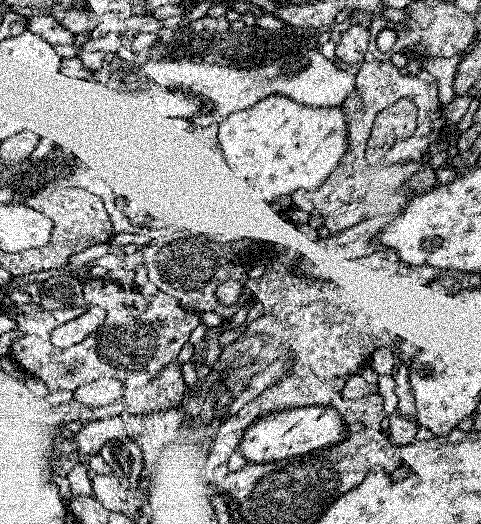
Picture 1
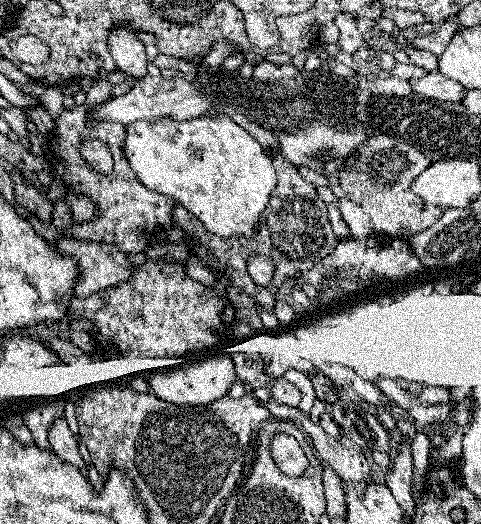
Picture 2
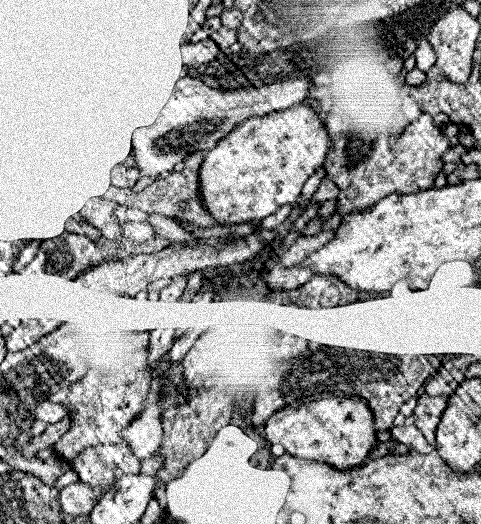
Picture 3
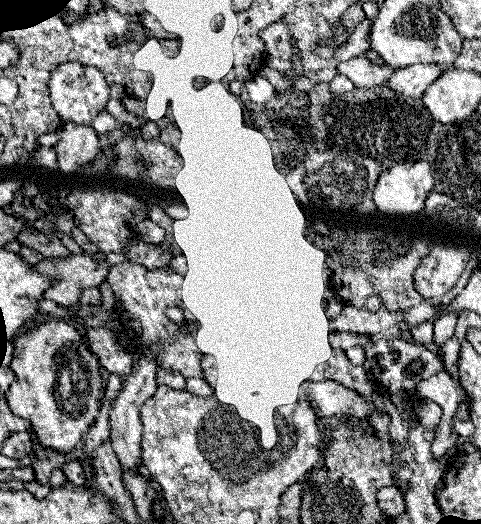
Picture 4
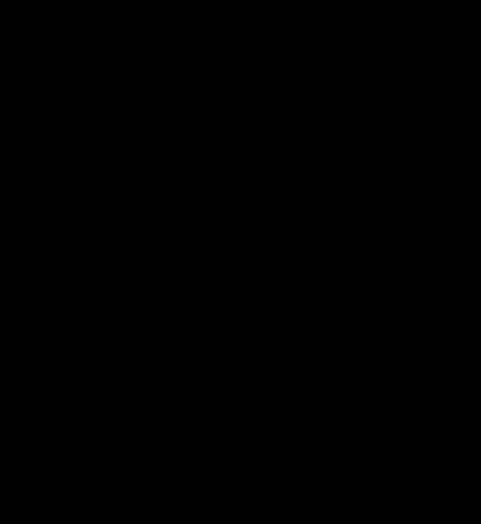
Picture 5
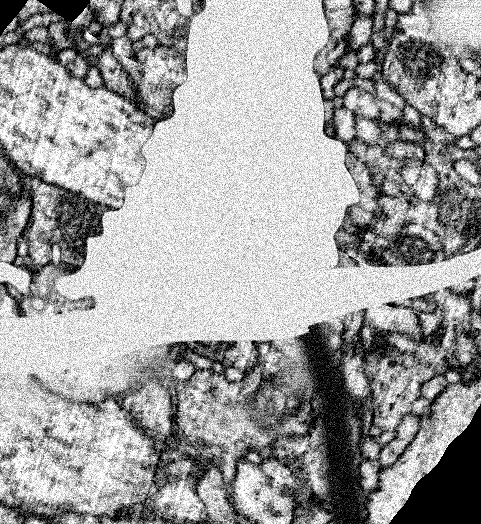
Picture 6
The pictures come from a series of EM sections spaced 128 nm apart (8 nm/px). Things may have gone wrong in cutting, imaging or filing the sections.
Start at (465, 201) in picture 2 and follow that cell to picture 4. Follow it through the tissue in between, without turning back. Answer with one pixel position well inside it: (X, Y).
(402, 191)

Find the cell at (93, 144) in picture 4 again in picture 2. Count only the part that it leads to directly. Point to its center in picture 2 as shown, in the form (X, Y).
(102, 90)

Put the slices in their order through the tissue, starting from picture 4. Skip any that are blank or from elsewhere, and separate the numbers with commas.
4, 2, 1, 3, 6

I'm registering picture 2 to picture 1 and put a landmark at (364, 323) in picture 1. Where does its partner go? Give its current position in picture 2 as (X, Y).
(104, 339)

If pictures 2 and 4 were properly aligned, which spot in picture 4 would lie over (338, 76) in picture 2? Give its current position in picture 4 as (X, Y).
(288, 87)

